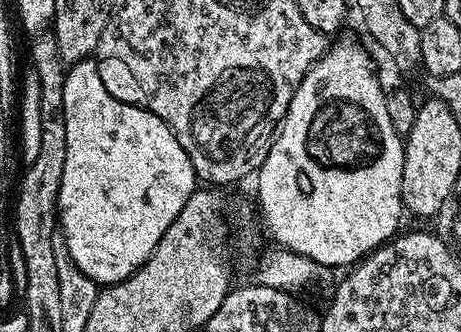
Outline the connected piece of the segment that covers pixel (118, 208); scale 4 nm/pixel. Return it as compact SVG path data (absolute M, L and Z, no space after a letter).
M88 58L79 60L66 69L63 78L63 109L65 110L65 170L61 174L61 190L59 191L59 207L57 209L57 224L61 229L61 235L73 262L89 278L93 278L100 286L116 284L125 278L129 278L136 270L146 262L153 254L157 242L161 242L161 234L169 230L169 222L181 214L181 206L191 197L191 193L197 187L197 177L195 168L191 165L191 159L185 154L181 142L171 132L170 126L161 118L157 118L153 113L138 103L126 104L123 100L118 100L113 93L107 89L107 84L103 81L103 76L99 73L100 65L94 59Z

